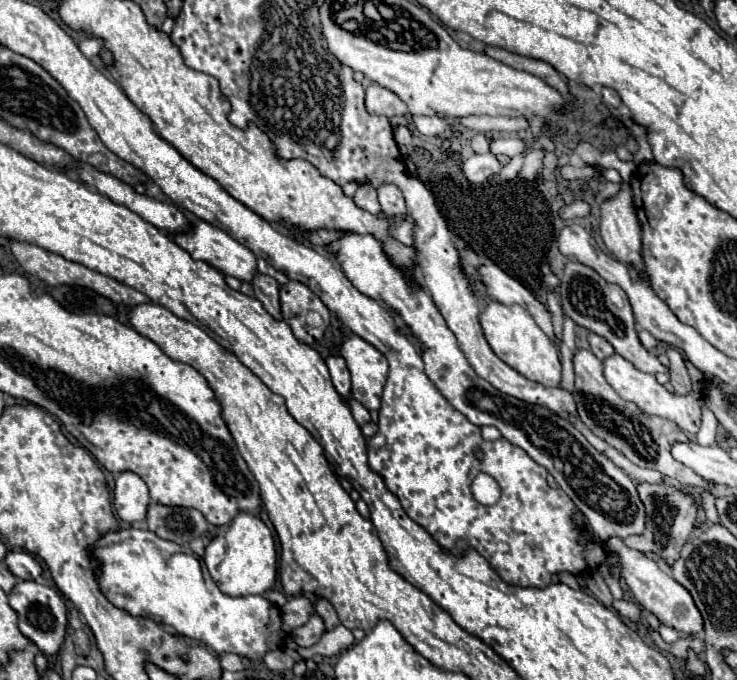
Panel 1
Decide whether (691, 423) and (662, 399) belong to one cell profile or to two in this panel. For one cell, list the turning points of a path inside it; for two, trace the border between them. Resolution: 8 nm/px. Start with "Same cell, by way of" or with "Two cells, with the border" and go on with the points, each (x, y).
Same cell, by way of (676, 412)

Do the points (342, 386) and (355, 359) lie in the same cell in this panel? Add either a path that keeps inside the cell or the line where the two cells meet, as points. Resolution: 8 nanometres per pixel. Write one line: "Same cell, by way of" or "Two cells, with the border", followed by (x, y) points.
Two cells, with the border (333, 353), (340, 355), (345, 360), (346, 366), (350, 371), (352, 398)

